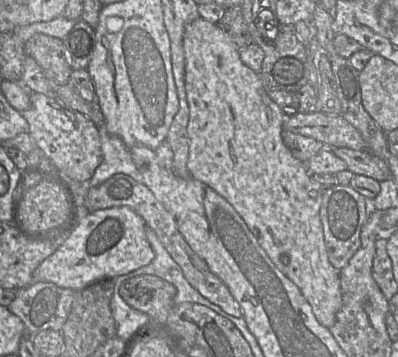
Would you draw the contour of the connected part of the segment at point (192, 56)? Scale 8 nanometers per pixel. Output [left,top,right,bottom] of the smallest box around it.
[183,17,342,329]

